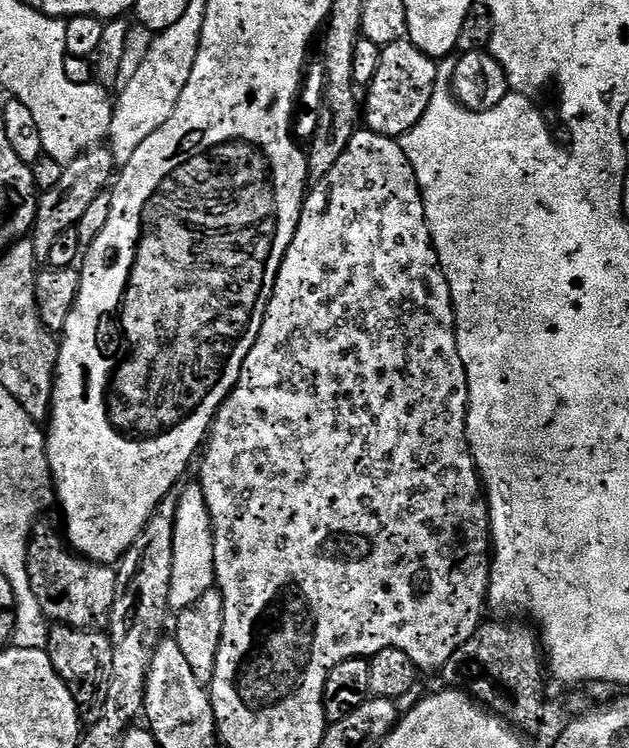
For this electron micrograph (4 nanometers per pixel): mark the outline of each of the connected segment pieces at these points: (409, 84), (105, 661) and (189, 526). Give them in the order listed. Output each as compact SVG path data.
M407 38L383 45L378 74L374 74L371 84L367 85L368 97L362 100L362 120L367 131L393 138L405 136L430 106L430 98L436 89L437 71L437 61Z
M53 623L48 629L46 649L54 670L70 690L80 710L81 721L91 722L96 719L98 709L106 698L108 673L114 662L112 637L107 631L91 628L71 628L65 624Z
M192 482L185 492L179 493L180 506L174 532L174 574L170 580L169 609L179 610L194 606L202 594L213 591L216 583L214 570L214 538L212 518L199 483Z

